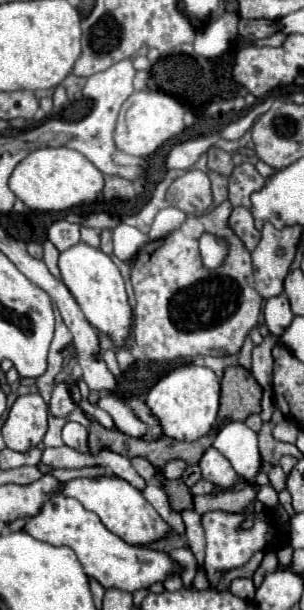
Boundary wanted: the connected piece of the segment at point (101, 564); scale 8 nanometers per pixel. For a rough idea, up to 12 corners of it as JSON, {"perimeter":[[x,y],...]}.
{"perimeter":[[53,492],[23,530],[69,546],[103,588],[135,592],[183,566],[131,546]]}

